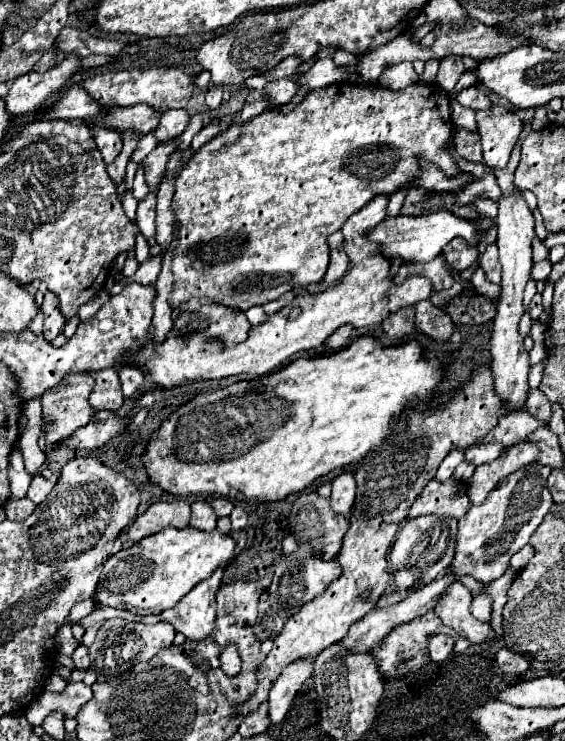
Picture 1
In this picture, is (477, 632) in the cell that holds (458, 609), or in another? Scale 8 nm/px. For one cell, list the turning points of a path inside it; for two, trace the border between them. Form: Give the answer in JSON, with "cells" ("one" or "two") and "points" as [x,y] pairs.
{"cells":"one","points":[[468,623]]}

